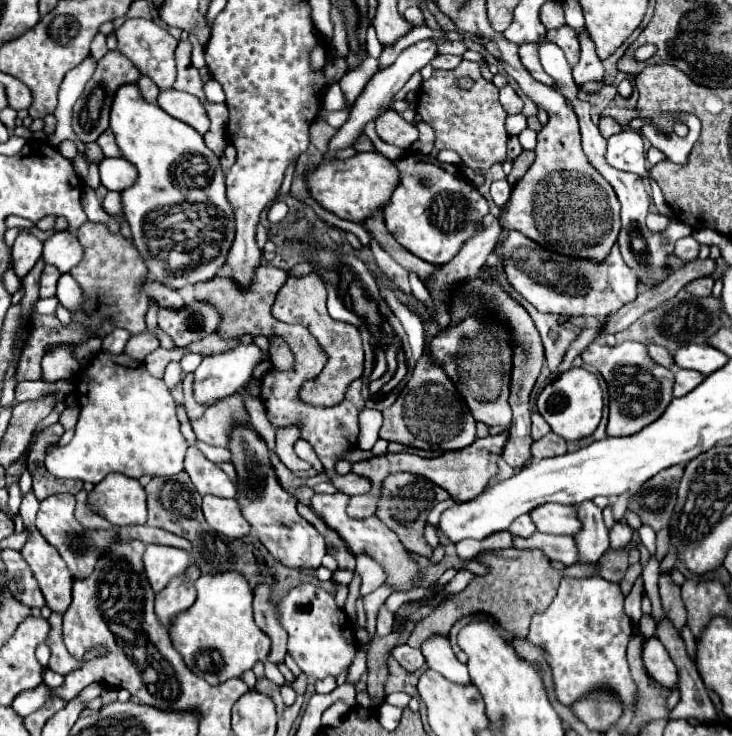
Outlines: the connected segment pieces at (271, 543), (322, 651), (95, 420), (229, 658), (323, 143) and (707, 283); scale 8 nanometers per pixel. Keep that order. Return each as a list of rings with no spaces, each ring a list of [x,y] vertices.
[[[237,424],[231,430],[227,450],[231,452],[231,460],[237,470],[237,502],[241,506],[241,514],[251,524],[259,542],[283,566],[307,570],[319,568],[323,556],[327,554],[327,544],[323,536],[297,514],[299,498],[281,486],[265,440],[253,428]]]
[[[299,584],[293,590],[289,590],[289,594],[285,594],[279,602],[277,602],[277,618],[281,622],[281,626],[285,628],[289,640],[287,640],[287,652],[289,656],[297,662],[297,666],[303,670],[303,674],[313,676],[315,680],[323,680],[325,676],[339,676],[343,668],[347,668],[357,652],[357,646],[353,644],[353,640],[347,636],[347,628],[351,630],[351,624],[347,615],[335,604],[335,598],[325,592],[323,588],[315,586],[315,584]]]
[[[99,352],[99,356],[91,362],[85,376],[75,384],[75,398],[81,406],[81,416],[75,426],[75,436],[69,444],[51,450],[45,458],[47,470],[57,478],[79,478],[83,482],[99,484],[107,474],[121,472],[129,478],[149,476],[167,476],[173,478],[183,472],[183,460],[187,454],[187,440],[179,430],[179,420],[175,414],[175,402],[169,394],[169,388],[163,380],[153,378],[143,362],[129,358],[127,354],[107,354]]]
[[[205,574],[195,586],[195,604],[169,624],[173,648],[181,654],[187,668],[211,686],[219,686],[231,678],[241,678],[259,660],[267,660],[269,636],[253,622],[253,592],[245,578],[241,574]]]
[[[315,120],[315,122],[311,124],[309,136],[311,136],[311,144],[313,144],[317,150],[327,152],[327,146],[329,146],[331,134],[337,134],[337,130],[331,128],[327,122],[323,122],[323,120]]]
[[[709,276],[709,278],[697,278],[697,280],[693,280],[693,284],[689,284],[689,286],[685,286],[685,290],[689,292],[689,294],[693,294],[693,296],[711,296],[711,290],[713,290],[713,278]]]

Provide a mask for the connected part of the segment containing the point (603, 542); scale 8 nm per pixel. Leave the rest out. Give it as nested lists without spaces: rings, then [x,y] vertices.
[[[583,502],[581,506],[577,506],[577,510],[579,510],[579,518],[583,520],[583,530],[575,538],[579,552],[577,562],[595,564],[609,548],[609,534],[603,524],[601,510],[593,502]]]

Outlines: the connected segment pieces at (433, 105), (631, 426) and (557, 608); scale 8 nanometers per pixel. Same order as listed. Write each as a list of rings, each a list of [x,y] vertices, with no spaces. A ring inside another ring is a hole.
[[[463,60],[455,70],[435,70],[429,80],[425,80],[417,92],[415,112],[435,130],[437,150],[455,150],[461,160],[473,170],[487,170],[495,162],[503,162],[507,156],[507,132],[505,132],[505,110],[499,102],[499,88],[487,82],[477,62]],[[459,76],[473,78],[471,90],[461,90],[455,86]]]
[[[591,342],[581,354],[585,364],[595,366],[609,388],[609,436],[629,436],[655,422],[673,400],[673,372],[653,362],[645,344],[623,342],[617,346],[601,346]]]
[[[563,578],[549,610],[533,616],[527,640],[545,650],[543,658],[551,668],[555,698],[561,704],[571,706],[603,684],[615,690],[625,706],[633,704],[635,682],[625,658],[631,620],[623,610],[623,600],[619,584],[605,578]]]

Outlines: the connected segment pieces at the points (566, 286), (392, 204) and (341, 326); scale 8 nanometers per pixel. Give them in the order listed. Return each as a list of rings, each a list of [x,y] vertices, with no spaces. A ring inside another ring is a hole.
[[[509,232],[509,236],[501,242],[501,248],[491,252],[491,258],[501,262],[507,282],[539,312],[605,318],[617,312],[621,306],[633,302],[639,294],[637,278],[633,278],[633,270],[625,266],[617,244],[603,264],[581,262],[573,258],[561,258],[561,262],[553,262],[549,254],[537,246],[537,242],[529,240],[521,232]]]
[[[407,152],[405,158],[401,156],[393,160],[393,164],[399,170],[399,184],[383,210],[387,230],[417,258],[435,266],[447,264],[475,234],[481,216],[489,212],[487,200],[471,182],[467,182],[459,168],[439,164],[433,156]],[[421,180],[425,180],[427,186],[423,186]]]
[[[309,274],[305,278],[289,278],[289,282],[285,282],[285,286],[279,290],[277,300],[271,308],[275,320],[285,324],[301,324],[309,328],[311,336],[325,350],[327,364],[323,372],[317,378],[306,381],[299,392],[299,398],[303,402],[321,408],[339,404],[345,398],[349,384],[357,380],[364,370],[364,350],[359,330],[353,324],[333,320],[325,308],[325,300],[327,294],[321,278],[317,278],[317,274]]]

